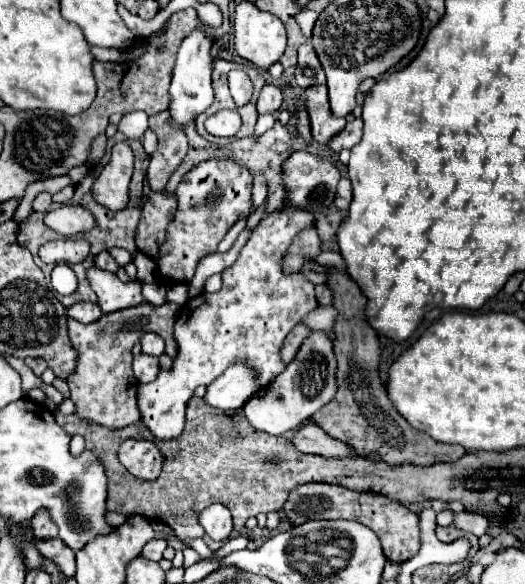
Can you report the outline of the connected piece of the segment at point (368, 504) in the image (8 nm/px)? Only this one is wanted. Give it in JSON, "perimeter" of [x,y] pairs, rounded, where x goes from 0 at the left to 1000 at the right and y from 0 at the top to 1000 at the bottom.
{"perimeter":[[[575,829],[552,839],[552,849],[537,870],[541,890],[556,901],[571,901],[583,890],[678,890],[724,921],[728,942],[743,962],[773,962],[800,942],[800,904],[796,880],[724,846],[705,842],[670,842],[640,829]]]}

